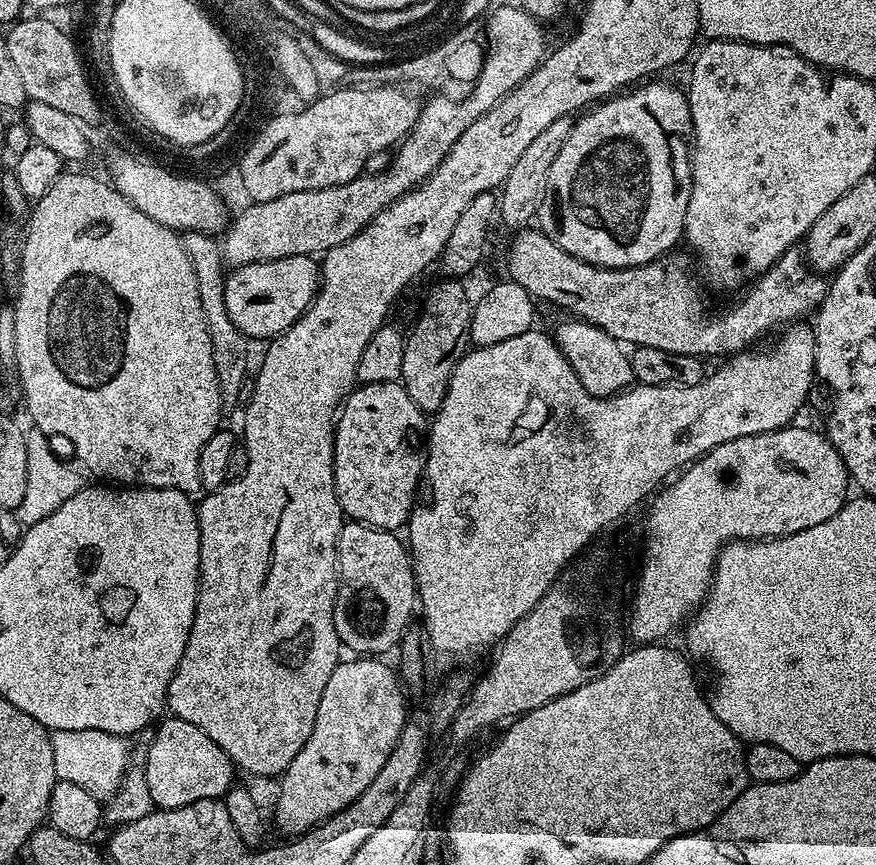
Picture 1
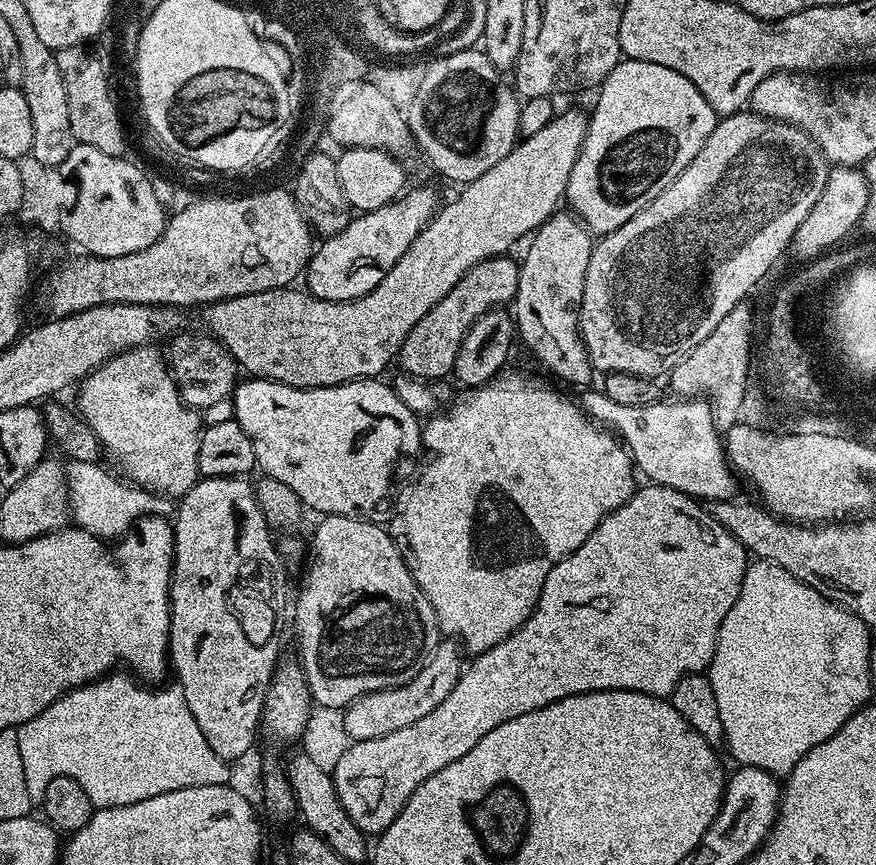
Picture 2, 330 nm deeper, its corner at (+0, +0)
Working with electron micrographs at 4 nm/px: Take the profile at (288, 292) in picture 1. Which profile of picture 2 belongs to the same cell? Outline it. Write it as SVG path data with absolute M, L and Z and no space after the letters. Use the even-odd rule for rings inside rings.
M409 187L391 204L378 210L353 215L352 221L338 234L321 239L306 269L307 291L320 300L357 300L366 295L410 250L410 242L432 221L438 211L432 188Z

